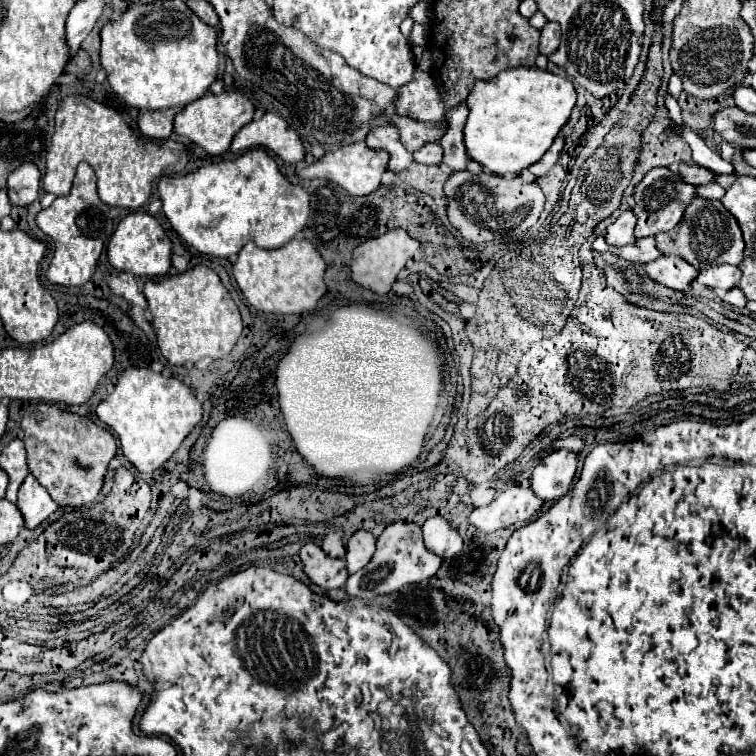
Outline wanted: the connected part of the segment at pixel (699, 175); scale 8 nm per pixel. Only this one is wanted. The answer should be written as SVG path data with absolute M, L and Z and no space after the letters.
M695 162L681 164L681 166L679 166L679 174L681 174L681 178L683 178L685 182L695 184L695 186L705 184L705 182L713 182L713 178L715 178L715 172L711 172L711 170L707 170L707 168L701 168L701 166L697 166Z

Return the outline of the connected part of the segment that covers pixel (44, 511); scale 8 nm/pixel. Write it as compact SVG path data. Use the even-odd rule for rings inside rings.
M29 474L19 488L17 508L23 514L25 528L33 530L43 520L47 520L59 506L53 502L53 498L47 494L47 490Z

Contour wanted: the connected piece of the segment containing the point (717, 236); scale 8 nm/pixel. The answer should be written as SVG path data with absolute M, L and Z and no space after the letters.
M699 196L691 200L691 204L685 208L681 222L673 230L659 232L655 238L659 252L677 254L697 270L705 270L705 266L715 266L725 262L737 266L743 258L743 248L745 248L739 224L733 218L733 214L729 214L719 200L705 200Z

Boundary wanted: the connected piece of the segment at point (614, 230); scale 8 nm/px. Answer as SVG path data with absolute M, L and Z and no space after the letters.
M625 210L609 228L607 228L607 236L605 240L611 244L611 246L627 246L627 244L633 244L635 242L635 236L633 236L633 228L635 228L635 222L637 222L637 216L631 212L631 210Z

